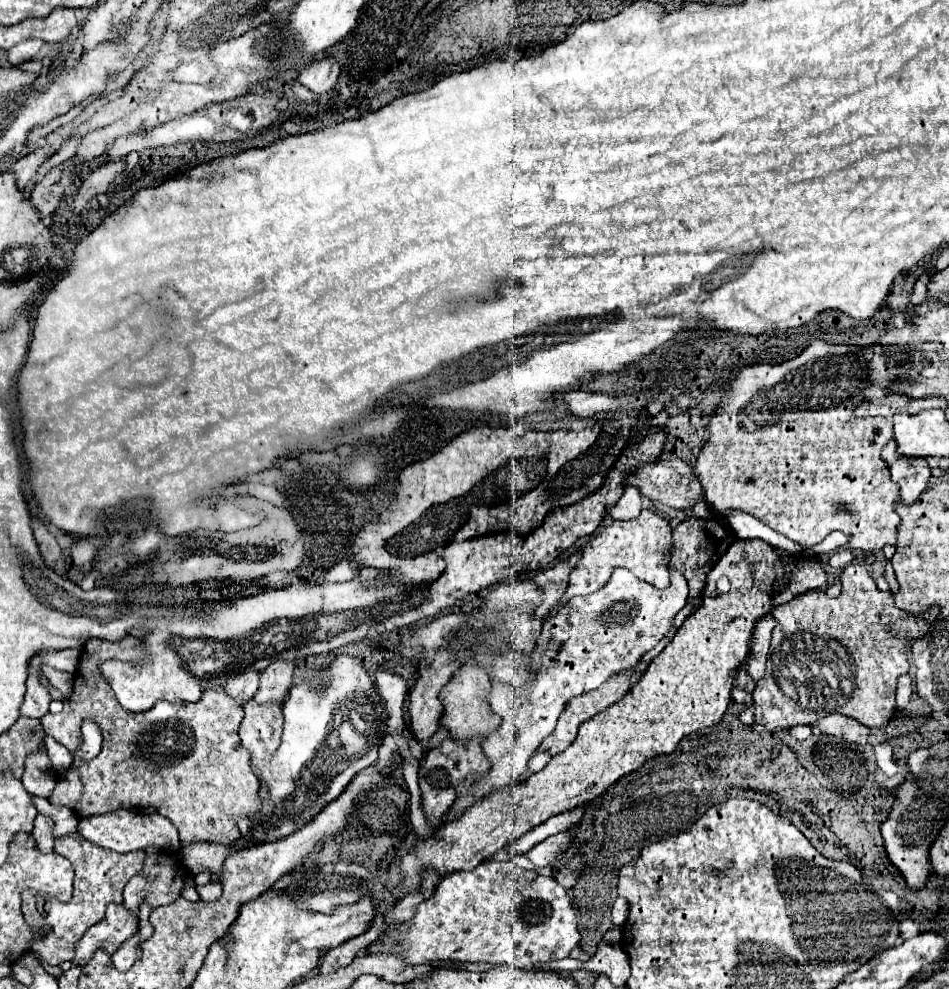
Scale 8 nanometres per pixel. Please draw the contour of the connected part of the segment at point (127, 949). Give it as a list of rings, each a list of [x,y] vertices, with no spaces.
[[[138,926],[138,930],[134,932],[134,936],[130,938],[130,940],[126,940],[126,944],[120,944],[120,948],[112,954],[112,962],[114,962],[114,966],[118,968],[118,970],[122,970],[122,972],[126,972],[134,962],[136,962],[136,944],[138,944],[138,940],[140,940],[140,926]]]

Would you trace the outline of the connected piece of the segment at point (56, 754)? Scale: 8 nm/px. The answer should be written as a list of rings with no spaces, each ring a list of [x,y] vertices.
[[[46,735],[45,747],[52,764],[52,768],[56,771],[66,771],[71,766],[73,758],[69,750],[58,743],[53,737]]]

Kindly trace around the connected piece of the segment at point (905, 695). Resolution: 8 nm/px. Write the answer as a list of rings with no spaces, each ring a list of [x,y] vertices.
[[[902,674],[898,678],[898,690],[896,690],[896,702],[898,702],[900,710],[908,706],[910,694],[912,694],[912,678],[910,678],[910,674]]]

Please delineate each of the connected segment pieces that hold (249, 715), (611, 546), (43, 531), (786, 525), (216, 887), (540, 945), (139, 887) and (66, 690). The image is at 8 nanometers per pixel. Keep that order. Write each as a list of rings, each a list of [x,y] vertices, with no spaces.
[[[248,700],[244,704],[244,720],[240,724],[240,740],[242,746],[246,746],[252,754],[252,766],[256,770],[264,768],[272,754],[276,752],[278,744],[280,744],[280,736],[282,736],[282,704],[254,704],[254,700]]]
[[[642,510],[640,516],[634,520],[614,520],[608,528],[598,532],[584,546],[582,558],[580,558],[576,570],[570,574],[570,584],[566,588],[566,594],[554,610],[560,610],[562,604],[566,604],[566,600],[570,600],[572,596],[590,594],[590,592],[596,592],[598,588],[606,586],[606,580],[610,580],[614,568],[628,568],[640,580],[644,580],[656,588],[666,588],[666,584],[670,584],[668,562],[672,556],[672,546],[674,546],[674,542],[672,542],[670,524],[660,514],[654,514],[652,510]]]
[[[34,520],[34,538],[36,538],[36,544],[38,544],[40,556],[44,558],[44,564],[48,568],[56,570],[54,566],[62,558],[62,552],[60,552],[60,546],[58,546],[54,534],[40,520]]]
[[[744,368],[740,372],[740,376],[734,380],[734,384],[730,388],[726,388],[726,402],[718,408],[718,412],[714,416],[708,416],[708,420],[710,420],[708,444],[704,446],[702,454],[698,456],[698,462],[696,462],[696,468],[694,468],[696,478],[702,484],[704,496],[708,500],[708,504],[712,506],[714,514],[724,518],[728,508],[744,510],[744,512],[752,514],[754,518],[762,520],[768,528],[772,528],[778,534],[802,544],[804,548],[816,546],[834,530],[840,530],[840,532],[846,532],[848,536],[852,536],[850,546],[854,550],[876,552],[876,550],[882,550],[886,544],[894,546],[896,544],[896,528],[902,522],[900,516],[894,510],[894,500],[898,498],[898,486],[890,480],[890,470],[884,464],[884,460],[880,458],[880,450],[892,438],[892,420],[886,420],[886,418],[854,418],[854,410],[862,402],[864,402],[864,396],[850,396],[850,400],[838,400],[838,404],[826,404],[826,408],[806,408],[806,412],[790,412],[790,416],[774,416],[774,420],[762,420],[762,424],[754,424],[754,416],[750,416],[750,412],[762,412],[762,388],[758,388],[758,384],[754,384],[754,368]]]
[[[208,882],[206,886],[200,886],[198,888],[198,894],[200,894],[202,900],[214,902],[214,900],[218,900],[222,896],[222,886],[218,882]]]
[[[494,858],[484,860],[474,870],[458,870],[446,874],[430,900],[422,902],[412,918],[408,932],[400,936],[392,952],[402,954],[408,964],[424,962],[456,961],[485,962],[493,966],[508,965],[512,970],[530,970],[538,962],[560,960],[578,948],[580,932],[576,928],[576,912],[570,906],[566,890],[554,880],[534,870],[520,868],[518,864],[498,862]]]
[[[138,874],[124,888],[124,906],[130,908],[130,912],[134,912],[136,916],[140,916],[140,912],[136,910],[138,904],[140,904],[140,892],[146,890],[148,886],[150,886],[150,880],[146,876],[140,876]]]
[[[42,664],[40,668],[42,668],[44,676],[48,678],[48,682],[50,682],[54,688],[58,688],[58,690],[62,692],[64,700],[68,700],[70,694],[72,694],[74,674],[70,674],[70,672],[62,672],[62,670],[56,670],[56,668],[50,668],[50,666],[46,666],[46,664]]]

